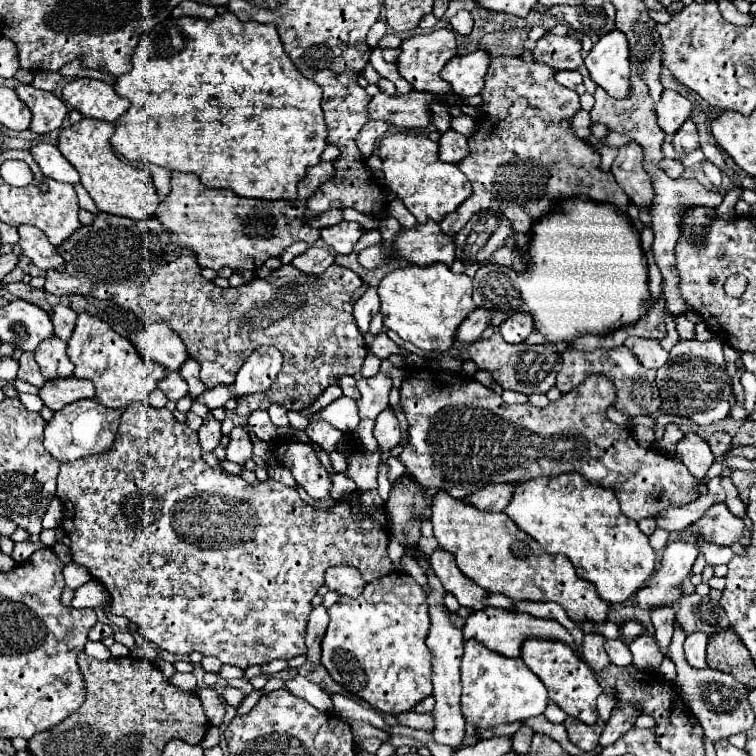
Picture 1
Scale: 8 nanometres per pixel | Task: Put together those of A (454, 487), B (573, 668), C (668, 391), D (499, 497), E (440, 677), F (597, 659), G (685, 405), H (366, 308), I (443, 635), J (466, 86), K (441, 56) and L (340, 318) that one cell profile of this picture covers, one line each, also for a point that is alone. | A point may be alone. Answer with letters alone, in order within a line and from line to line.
A
B
C G
D
E I
F
H
J
K
L

